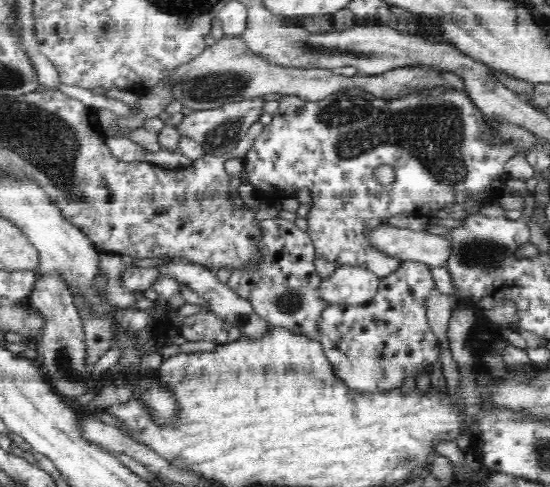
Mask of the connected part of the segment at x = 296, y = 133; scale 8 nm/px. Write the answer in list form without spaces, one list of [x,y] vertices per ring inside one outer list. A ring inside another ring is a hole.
[[[360,88],[340,89],[313,103],[297,96],[282,95],[278,104],[279,109],[266,119],[254,147],[243,158],[242,184],[248,182],[254,187],[260,180],[290,192],[307,189],[312,193],[311,210],[306,218],[307,233],[315,255],[334,262],[336,266],[368,269],[378,278],[391,275],[402,262],[400,258],[378,250],[370,241],[370,232],[380,228],[382,220],[398,214],[428,216],[450,204],[460,204],[470,198],[486,198],[486,192],[501,195],[508,180],[504,166],[517,155],[515,144],[505,142],[500,135],[494,135],[490,144],[483,142],[480,134],[490,128],[490,121],[486,121],[465,90],[445,92],[438,88],[396,100],[382,100]],[[380,164],[390,164],[396,170],[396,182],[390,188],[382,188],[374,180],[374,170]]]

